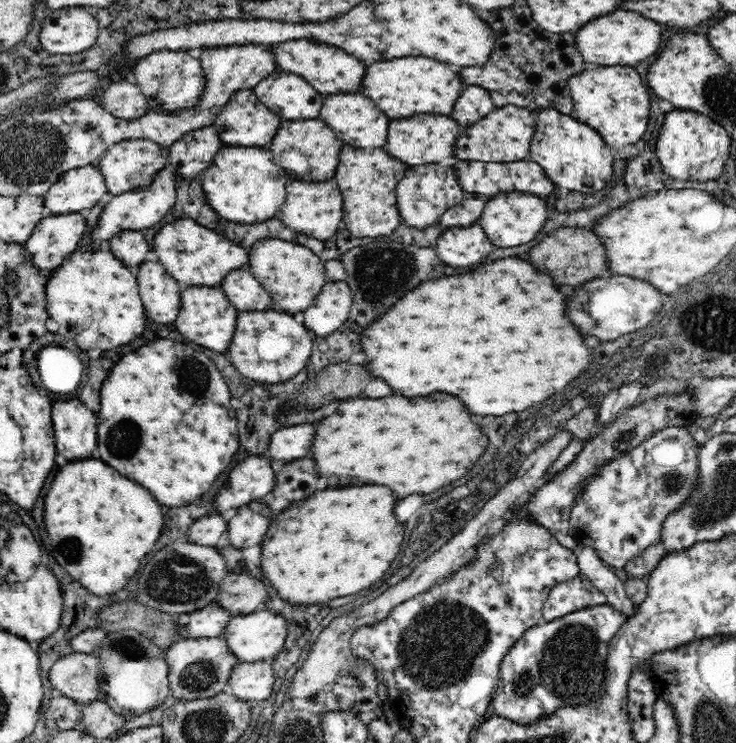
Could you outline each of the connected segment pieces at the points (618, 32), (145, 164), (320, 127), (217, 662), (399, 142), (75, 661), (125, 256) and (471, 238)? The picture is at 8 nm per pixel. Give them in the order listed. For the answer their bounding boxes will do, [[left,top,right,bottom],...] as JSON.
[[576,10,662,66],[95,139,168,197],[272,120,342,182],[165,635,238,702],[383,113,462,167],[49,653,99,706],[107,230,150,271],[436,224,494,266]]

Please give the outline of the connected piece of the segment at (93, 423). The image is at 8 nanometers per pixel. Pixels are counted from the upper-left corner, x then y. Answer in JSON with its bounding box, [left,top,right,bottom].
[52,400,98,460]

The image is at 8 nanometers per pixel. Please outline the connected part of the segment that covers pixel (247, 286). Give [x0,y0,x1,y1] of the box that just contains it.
[222,268,272,310]

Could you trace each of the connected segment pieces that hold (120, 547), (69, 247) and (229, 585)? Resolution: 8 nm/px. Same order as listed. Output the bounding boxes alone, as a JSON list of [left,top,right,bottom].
[[44,460,162,596],[24,212,86,273],[215,572,268,617]]

